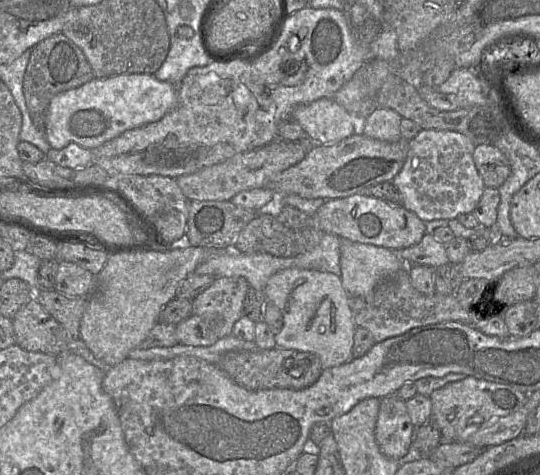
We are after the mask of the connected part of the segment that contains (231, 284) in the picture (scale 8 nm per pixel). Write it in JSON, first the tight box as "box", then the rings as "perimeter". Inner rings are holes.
{"box":[192,277,249,339],"perimeter":[[[242,277],[218,278],[192,300],[193,315],[200,317],[219,339],[227,337],[242,317],[249,288],[249,283]]]}

